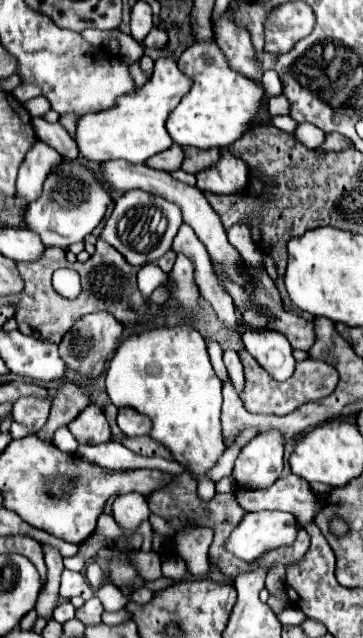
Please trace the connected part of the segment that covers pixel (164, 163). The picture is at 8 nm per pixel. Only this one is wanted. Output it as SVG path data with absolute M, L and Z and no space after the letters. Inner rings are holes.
M172 144L172 148L160 152L158 156L152 156L146 164L150 168L156 168L156 170L164 170L164 172L174 172L180 168L182 164L182 156L184 156L184 150L182 146L178 144Z

